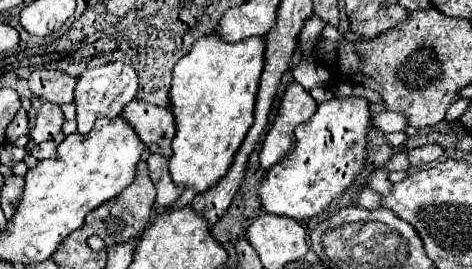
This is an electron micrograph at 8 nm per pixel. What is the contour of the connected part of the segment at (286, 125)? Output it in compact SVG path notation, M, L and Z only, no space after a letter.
M292 81L286 87L274 123L262 141L262 149L260 149L262 169L270 169L292 149L296 125L308 121L314 115L316 107L318 107L316 101L300 83Z

